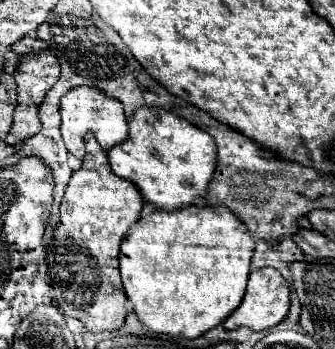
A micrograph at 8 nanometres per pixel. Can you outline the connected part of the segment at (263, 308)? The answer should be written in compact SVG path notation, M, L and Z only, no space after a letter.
M256 269L250 273L248 289L240 307L222 323L222 327L228 331L238 329L238 327L248 327L254 331L272 329L286 317L288 307L290 307L290 289L286 285L286 279L276 269Z

